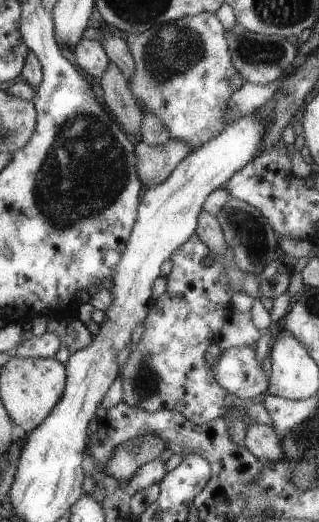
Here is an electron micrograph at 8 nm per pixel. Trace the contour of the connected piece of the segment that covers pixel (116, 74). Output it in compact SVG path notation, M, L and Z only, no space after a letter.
M109 62L100 79L104 107L109 109L109 114L117 119L117 124L121 125L125 133L139 136L142 113L129 91L126 77L115 67L115 63Z

